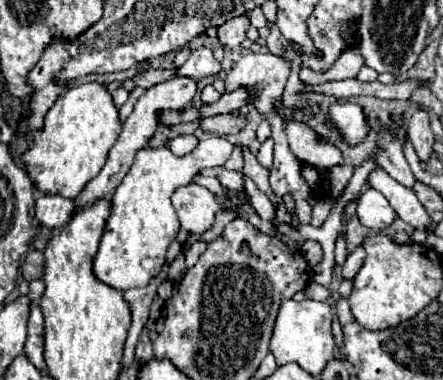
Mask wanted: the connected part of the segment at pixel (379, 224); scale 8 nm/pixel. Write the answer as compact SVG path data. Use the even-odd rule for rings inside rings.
M366 190L356 204L356 216L370 230L386 230L396 220L396 212L378 190Z

